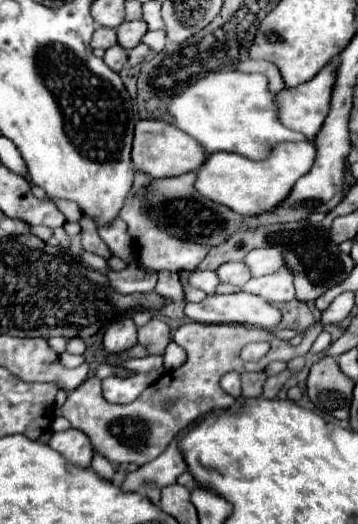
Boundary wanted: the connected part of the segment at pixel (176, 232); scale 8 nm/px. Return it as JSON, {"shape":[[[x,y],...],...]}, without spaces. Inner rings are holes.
{"shape":[[[193,172],[173,176],[173,178],[157,178],[149,182],[147,184],[149,190],[145,188],[141,192],[145,198],[143,210],[161,230],[165,230],[169,236],[177,240],[189,240],[203,246],[217,246],[225,242],[241,226],[241,216],[233,214],[233,210],[229,210],[227,206],[209,202],[205,196],[197,194],[193,182],[195,182]]]}

